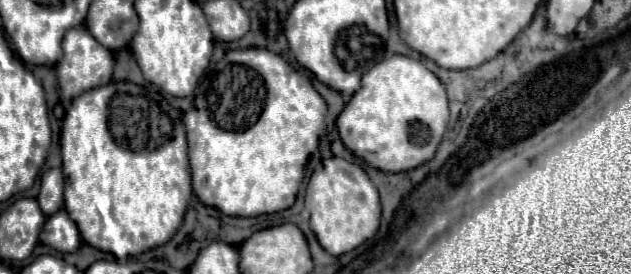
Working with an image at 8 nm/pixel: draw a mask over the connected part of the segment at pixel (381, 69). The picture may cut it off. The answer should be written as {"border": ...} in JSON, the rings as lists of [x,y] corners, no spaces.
{"border":[[[391,55],[363,75],[361,89],[337,117],[337,129],[345,147],[357,157],[381,171],[401,173],[433,159],[447,121],[447,93],[441,81],[421,61]]]}

